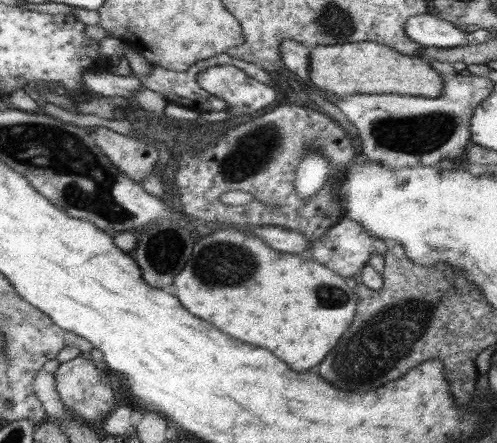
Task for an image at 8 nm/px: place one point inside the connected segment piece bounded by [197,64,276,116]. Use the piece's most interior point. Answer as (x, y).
(243, 94)

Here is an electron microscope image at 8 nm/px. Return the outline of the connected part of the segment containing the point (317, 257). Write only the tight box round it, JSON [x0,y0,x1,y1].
[308,216,386,278]

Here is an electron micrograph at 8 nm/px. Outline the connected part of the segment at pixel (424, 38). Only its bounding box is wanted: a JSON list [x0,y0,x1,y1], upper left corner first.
[404,12,473,48]

